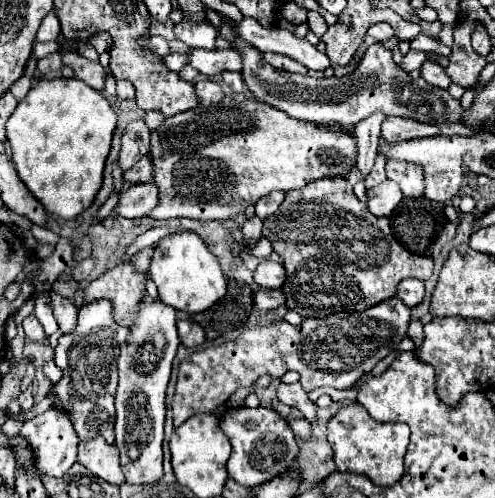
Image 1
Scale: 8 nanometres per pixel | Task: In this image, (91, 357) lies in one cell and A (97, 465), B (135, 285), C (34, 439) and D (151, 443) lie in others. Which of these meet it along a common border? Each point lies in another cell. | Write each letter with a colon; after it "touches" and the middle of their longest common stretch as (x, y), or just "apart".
A: touches (96, 436)
B: touches (113, 310)
C: touches (71, 418)
D: touches (117, 385)

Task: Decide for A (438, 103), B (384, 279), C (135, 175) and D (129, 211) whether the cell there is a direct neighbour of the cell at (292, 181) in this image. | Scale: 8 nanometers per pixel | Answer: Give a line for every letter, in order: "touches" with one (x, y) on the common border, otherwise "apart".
A: touches (295, 117)
B: touches (317, 179)
C: touches (152, 166)
D: touches (159, 196)

